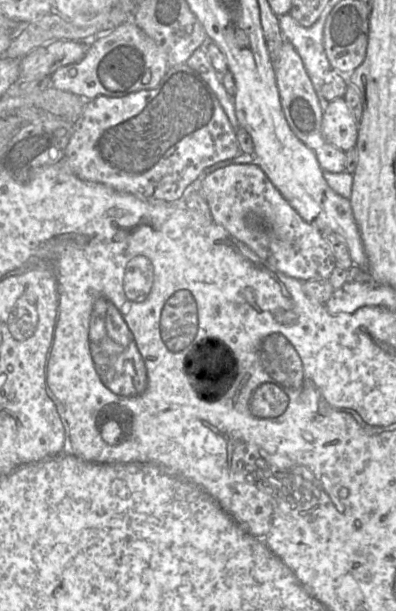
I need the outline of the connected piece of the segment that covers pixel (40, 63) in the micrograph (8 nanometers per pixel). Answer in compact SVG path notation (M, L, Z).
M58 40L38 47L19 60L21 77L52 76L64 66L79 62L87 53L81 41Z

